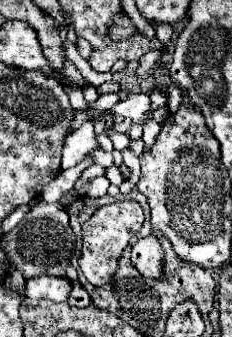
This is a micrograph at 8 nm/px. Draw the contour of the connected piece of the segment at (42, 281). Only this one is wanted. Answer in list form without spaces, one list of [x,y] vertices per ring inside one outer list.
[[[37,276],[27,280],[29,298],[45,298],[51,302],[67,302],[71,292],[71,280],[67,276]]]

